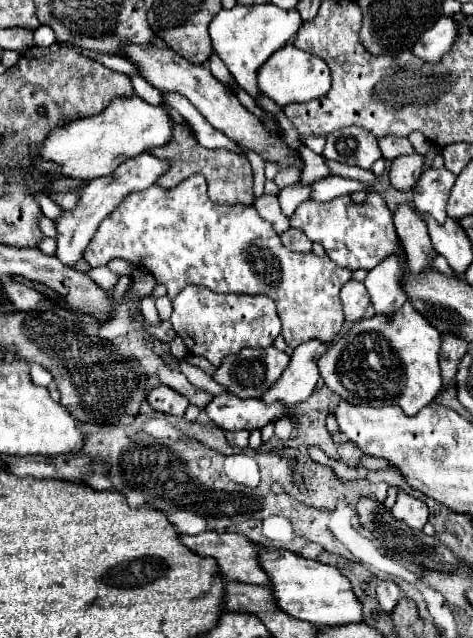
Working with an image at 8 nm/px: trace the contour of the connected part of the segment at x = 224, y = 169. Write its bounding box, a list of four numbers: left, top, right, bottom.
[151,122,253,204]

